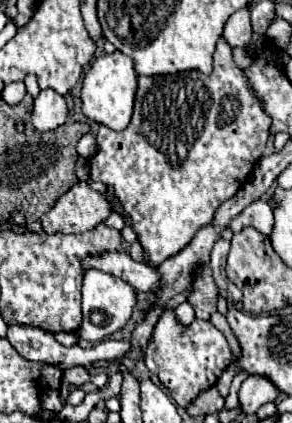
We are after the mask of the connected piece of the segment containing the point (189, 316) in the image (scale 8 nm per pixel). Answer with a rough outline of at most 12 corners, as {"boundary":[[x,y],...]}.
{"boundary":[[183,302],[175,308],[181,324],[195,320],[193,306]]}

